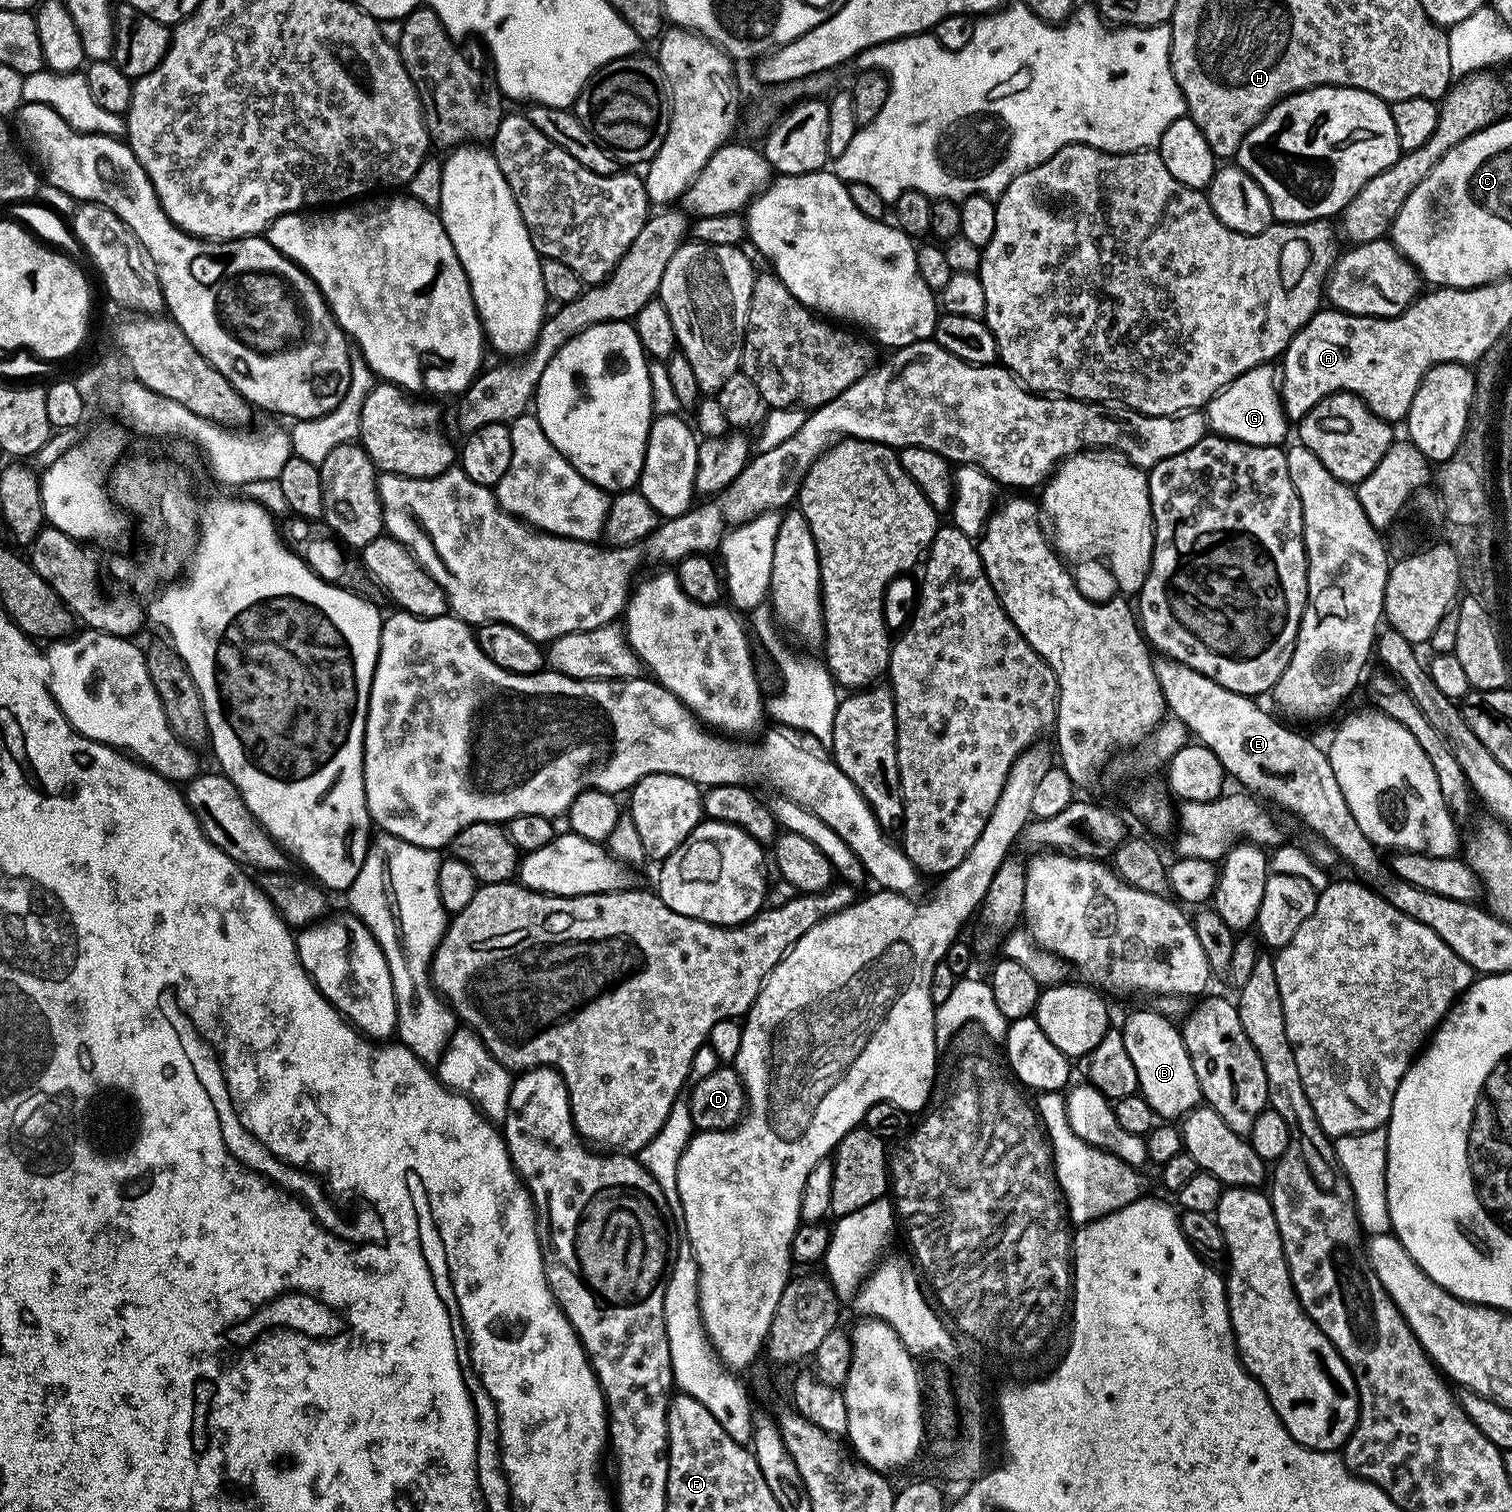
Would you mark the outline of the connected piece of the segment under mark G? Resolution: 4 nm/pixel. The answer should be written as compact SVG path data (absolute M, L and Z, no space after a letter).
M1266 363L1246 370L1246 374L1230 382L1208 401L1206 419L1209 429L1215 435L1254 446L1280 446L1289 439L1287 436L1290 421L1280 400L1278 372L1272 367L1271 363Z

